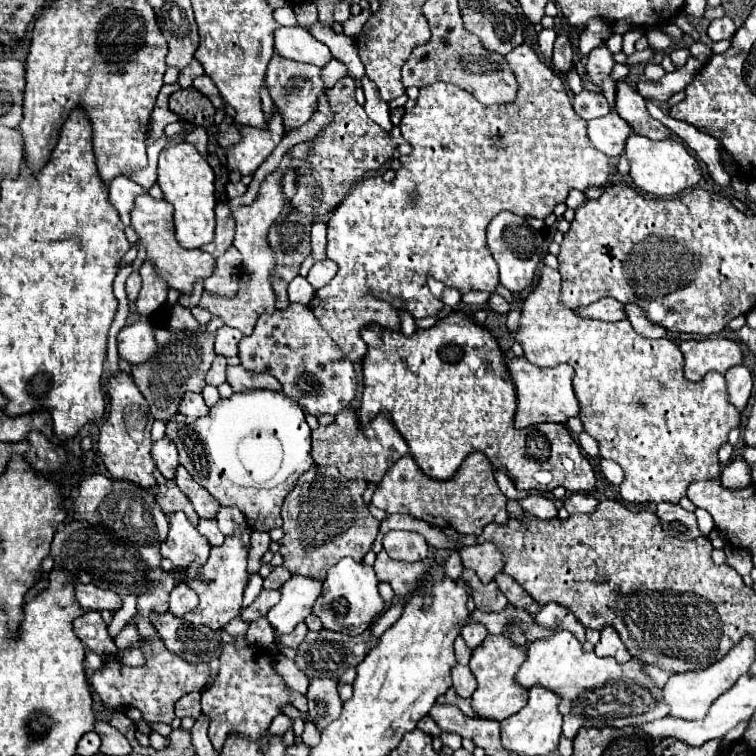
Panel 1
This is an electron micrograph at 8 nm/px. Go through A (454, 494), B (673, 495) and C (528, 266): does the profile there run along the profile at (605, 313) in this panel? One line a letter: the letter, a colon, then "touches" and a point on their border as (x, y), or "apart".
A: apart
B: touches (598, 319)
C: apart

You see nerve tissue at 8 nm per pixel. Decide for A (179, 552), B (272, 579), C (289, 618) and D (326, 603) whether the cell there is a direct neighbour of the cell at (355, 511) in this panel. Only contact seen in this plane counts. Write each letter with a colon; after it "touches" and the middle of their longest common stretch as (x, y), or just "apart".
A: apart
B: touches (287, 569)
C: touches (308, 575)
D: touches (339, 560)

